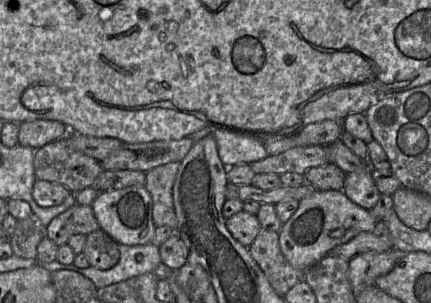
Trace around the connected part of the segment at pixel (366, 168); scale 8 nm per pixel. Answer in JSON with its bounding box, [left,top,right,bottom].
[343,160,381,210]

